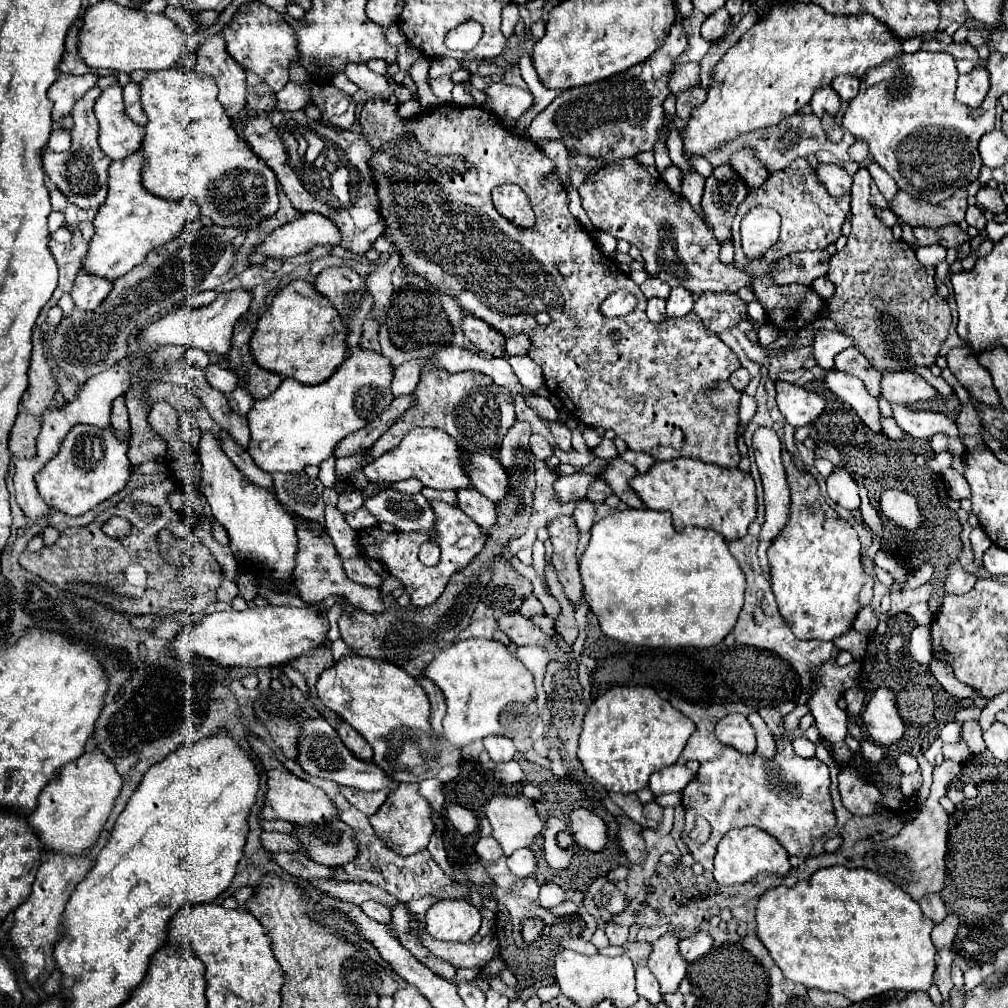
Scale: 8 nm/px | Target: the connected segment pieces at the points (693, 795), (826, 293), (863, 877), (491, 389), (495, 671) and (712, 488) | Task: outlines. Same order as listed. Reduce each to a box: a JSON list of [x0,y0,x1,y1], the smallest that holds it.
[[670,699,836,875],[812,277,834,299],[756,867,936,1001],[366,365,514,463],[422,639,538,747],[630,459,756,541]]

